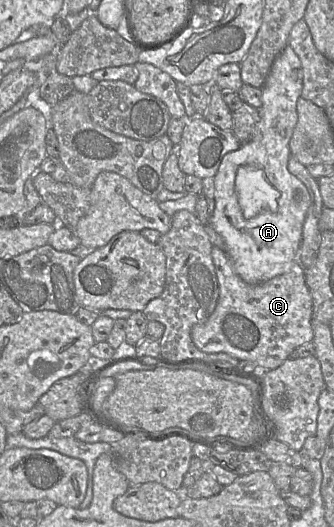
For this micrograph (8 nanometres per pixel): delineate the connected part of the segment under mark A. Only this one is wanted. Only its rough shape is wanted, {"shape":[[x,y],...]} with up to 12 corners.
{"shape":[[290,45],[253,138],[210,183],[211,226],[260,284],[297,261],[311,196],[288,170],[303,87]]}

